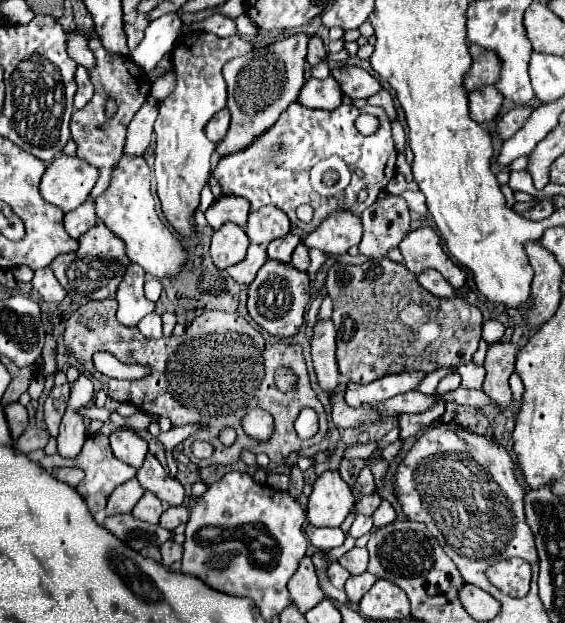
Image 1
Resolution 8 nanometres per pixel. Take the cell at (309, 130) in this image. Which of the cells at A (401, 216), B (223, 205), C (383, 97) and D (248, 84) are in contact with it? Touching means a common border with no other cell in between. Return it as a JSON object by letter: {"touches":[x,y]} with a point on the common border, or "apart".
{"A":{"touches":[368,207]},"B":{"touches":[240,196]},"C":{"touches":[383,110]},"D":{"touches":[261,135]}}

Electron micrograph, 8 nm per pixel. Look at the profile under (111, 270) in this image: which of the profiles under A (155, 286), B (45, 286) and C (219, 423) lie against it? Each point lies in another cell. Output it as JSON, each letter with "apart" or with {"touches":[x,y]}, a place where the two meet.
{"A":"apart","B":{"touches":[58,281]},"C":{"touches":[96,300]}}

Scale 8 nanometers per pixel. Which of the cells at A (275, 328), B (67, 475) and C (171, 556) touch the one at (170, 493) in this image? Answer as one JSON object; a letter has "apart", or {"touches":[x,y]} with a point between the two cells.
{"A":"apart","B":"apart","C":"apart"}

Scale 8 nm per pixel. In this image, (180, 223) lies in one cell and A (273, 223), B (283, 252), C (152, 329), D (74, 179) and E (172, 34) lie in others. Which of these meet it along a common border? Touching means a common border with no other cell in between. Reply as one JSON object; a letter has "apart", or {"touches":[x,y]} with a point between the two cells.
{"A":"apart","B":"apart","C":"apart","D":"apart","E":{"touches":[176,41]}}

